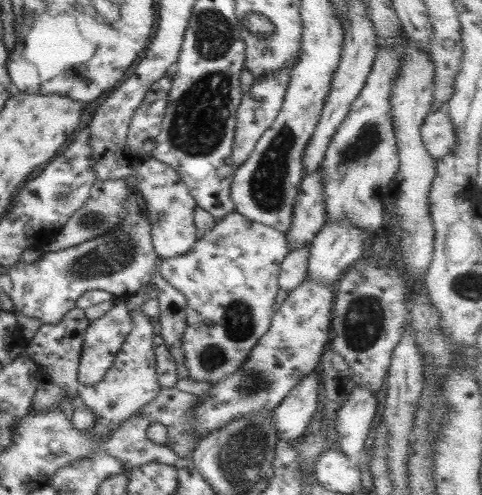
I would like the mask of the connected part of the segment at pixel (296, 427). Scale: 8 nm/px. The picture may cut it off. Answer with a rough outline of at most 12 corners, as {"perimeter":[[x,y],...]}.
{"perimeter":[[320,369],[272,410],[279,439],[302,437],[321,408]]}

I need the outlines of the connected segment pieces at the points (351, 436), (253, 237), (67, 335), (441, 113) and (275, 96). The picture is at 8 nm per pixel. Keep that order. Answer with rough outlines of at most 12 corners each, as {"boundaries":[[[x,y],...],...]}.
{"boundaries":[[[356,386],[336,412],[340,453],[358,455],[378,410]],[[232,212],[160,276],[186,297],[191,380],[248,361],[283,232]],[[73,308],[43,324],[26,354],[78,403],[90,320]],[[430,110],[420,126],[436,160],[450,154],[456,131],[445,110]],[[290,68],[254,80],[236,112],[242,166],[282,108]]]}

